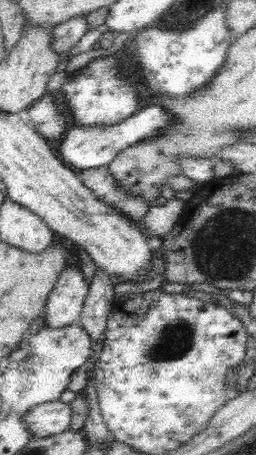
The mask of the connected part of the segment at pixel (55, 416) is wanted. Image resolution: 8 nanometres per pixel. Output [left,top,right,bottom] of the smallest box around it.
[20,400,70,438]

